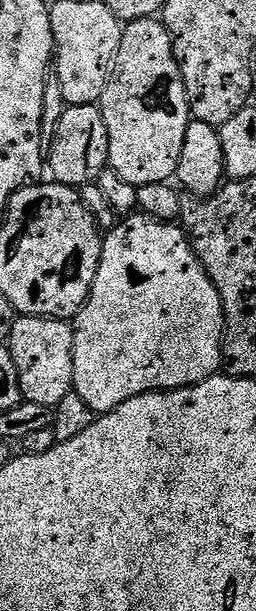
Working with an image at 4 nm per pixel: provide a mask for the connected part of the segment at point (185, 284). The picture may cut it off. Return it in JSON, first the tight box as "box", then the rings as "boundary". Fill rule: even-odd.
{"box":[72,212,224,414],"boundary":[[[133,212],[113,228],[109,234],[105,233],[100,248],[100,263],[98,272],[94,276],[92,290],[74,319],[74,380],[72,388],[75,394],[82,396],[86,404],[95,414],[109,414],[114,408],[126,404],[139,394],[154,394],[158,390],[177,390],[183,386],[193,386],[199,382],[205,382],[221,369],[220,346],[224,342],[224,309],[222,300],[218,296],[218,288],[210,280],[206,268],[198,260],[198,256],[192,251],[192,244],[188,235],[184,233],[179,225],[170,222],[159,222],[157,218],[149,218],[148,215]]]}

